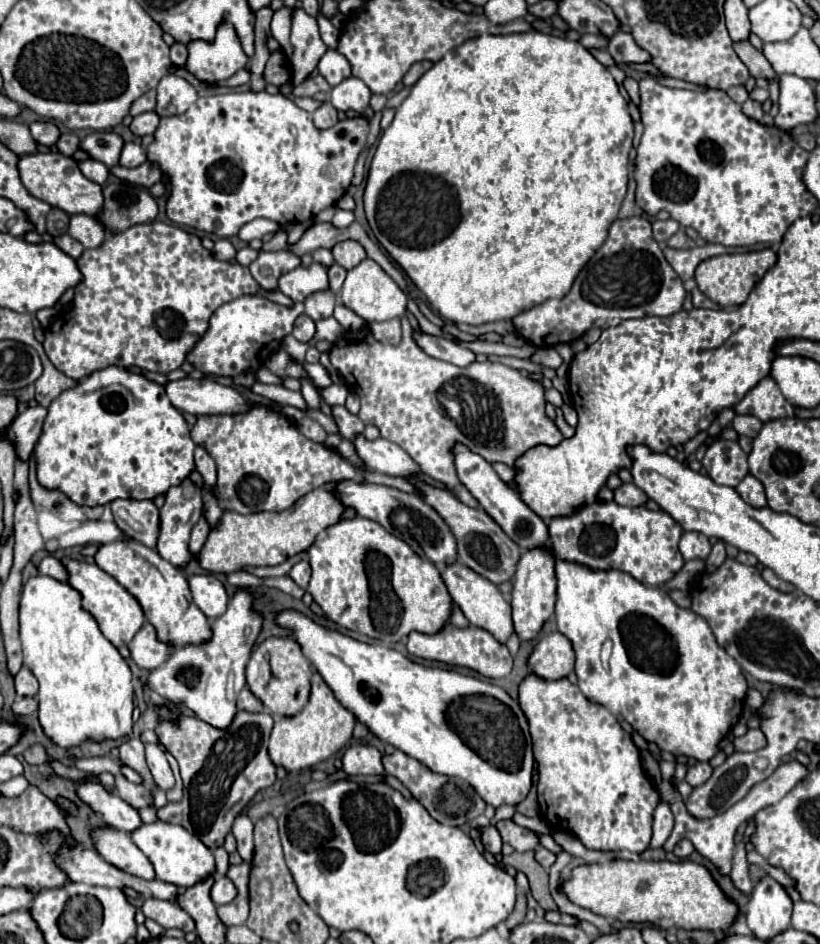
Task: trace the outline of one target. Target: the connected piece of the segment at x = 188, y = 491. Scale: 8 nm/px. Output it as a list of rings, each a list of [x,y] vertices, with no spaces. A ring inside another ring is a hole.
[[[190,477],[184,479],[184,483],[170,487],[166,491],[166,501],[160,509],[160,535],[158,535],[158,543],[156,543],[156,551],[170,561],[172,565],[186,565],[192,555],[188,551],[188,541],[190,541],[190,531],[192,527],[198,523],[202,515],[202,491],[200,487],[196,487]]]

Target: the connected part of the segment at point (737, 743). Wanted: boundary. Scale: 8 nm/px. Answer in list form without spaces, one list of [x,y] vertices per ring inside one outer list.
[[[748,729],[746,735],[734,739],[734,751],[756,751],[766,745],[766,737],[760,729]]]

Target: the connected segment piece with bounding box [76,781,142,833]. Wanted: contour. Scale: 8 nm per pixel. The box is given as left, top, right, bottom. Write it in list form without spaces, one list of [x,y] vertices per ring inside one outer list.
[[[94,781],[78,783],[76,797],[82,803],[86,803],[94,813],[98,813],[110,827],[130,833],[142,825],[136,809],[122,801],[116,793],[108,793],[100,783]]]

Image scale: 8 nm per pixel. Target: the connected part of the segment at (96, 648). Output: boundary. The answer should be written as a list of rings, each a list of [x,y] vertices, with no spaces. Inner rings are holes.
[[[36,575],[32,577],[20,595],[20,639],[22,639],[22,647],[24,647],[24,665],[34,673],[34,677],[40,683],[40,691],[38,691],[38,721],[42,725],[44,735],[56,743],[58,747],[78,747],[86,741],[106,741],[106,739],[120,739],[132,733],[132,709],[134,709],[134,701],[132,701],[132,673],[130,667],[126,665],[126,661],[122,659],[122,655],[118,653],[118,649],[100,633],[94,617],[90,613],[86,613],[82,609],[82,597],[78,591],[74,591],[68,583],[56,581],[52,577],[46,575]]]

